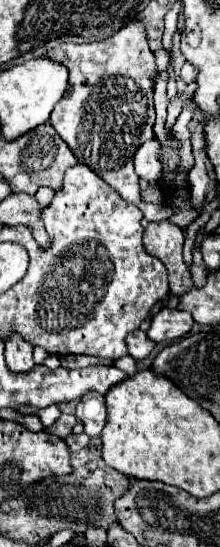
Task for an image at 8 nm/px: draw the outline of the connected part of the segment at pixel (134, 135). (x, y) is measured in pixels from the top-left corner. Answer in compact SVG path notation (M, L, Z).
M128 23L124 29L120 29L110 39L102 39L102 41L94 41L94 43L86 43L86 45L62 43L62 45L46 51L44 57L50 61L56 61L56 63L62 63L68 69L68 89L66 89L66 95L54 107L54 111L50 115L50 125L68 143L74 157L82 165L88 165L96 175L106 179L106 183L110 183L116 191L120 191L120 195L126 201L136 203L142 209L144 219L148 219L148 221L170 219L170 215L174 213L170 207L142 203L138 175L134 171L134 153L144 141L154 139L152 127L154 127L154 119L156 119L154 91L152 91L154 81L150 77L154 73L158 73L158 69L154 65L154 55L148 49L146 29L140 23Z

